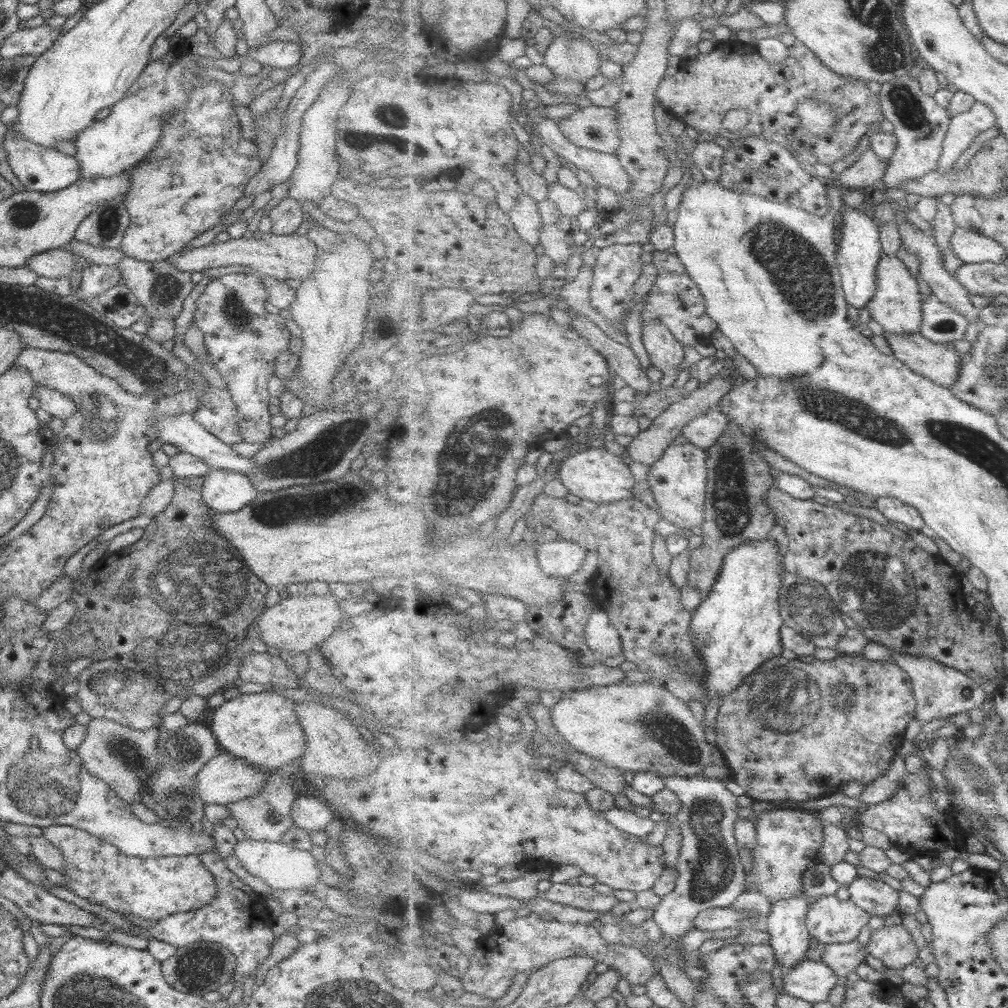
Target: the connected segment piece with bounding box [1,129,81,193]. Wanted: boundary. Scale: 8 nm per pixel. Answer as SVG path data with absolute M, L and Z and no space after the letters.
M7 129L3 134L1 148L5 151L6 161L17 180L21 183L25 191L35 191L40 193L53 192L67 188L72 182L80 178L78 162L75 157L70 157L53 148L35 144L27 139L22 139L13 130Z

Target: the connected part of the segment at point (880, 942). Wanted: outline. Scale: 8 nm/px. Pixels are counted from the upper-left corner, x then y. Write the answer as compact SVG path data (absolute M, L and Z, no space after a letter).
M903 925L882 926L872 932L868 952L889 969L901 971L919 959L913 936Z

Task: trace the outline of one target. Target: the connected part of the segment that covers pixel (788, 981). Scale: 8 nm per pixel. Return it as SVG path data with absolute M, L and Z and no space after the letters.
M805 958L793 969L783 971L781 992L813 1004L827 1002L837 980L837 974L827 964Z

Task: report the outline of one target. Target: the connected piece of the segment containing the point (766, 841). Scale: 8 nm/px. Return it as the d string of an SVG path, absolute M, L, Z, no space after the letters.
M791 809L765 810L760 814L756 823L758 830L757 846L753 850L753 870L747 875L745 890L757 887L772 902L792 896L800 896L804 892L803 875L812 865L812 862L820 858L820 850L824 841L824 827L820 820L809 811Z

